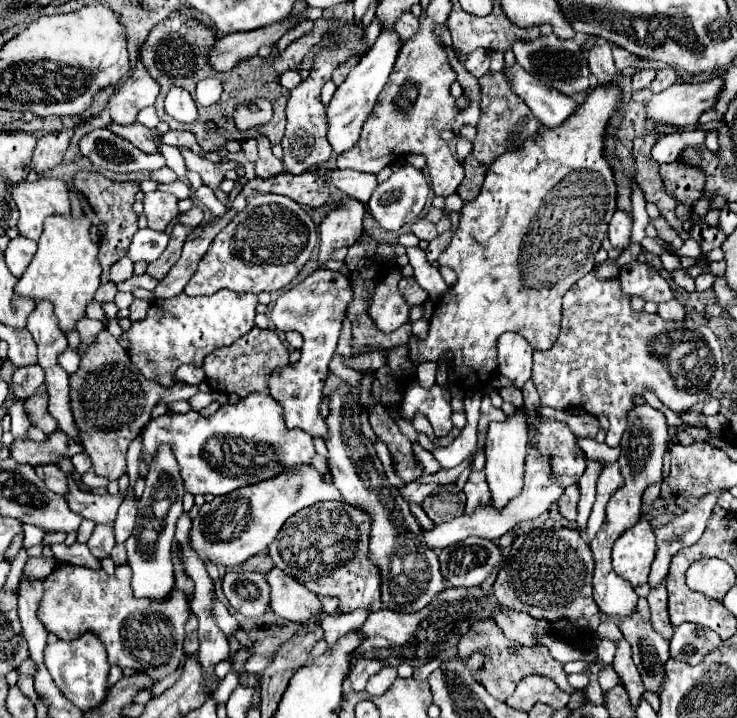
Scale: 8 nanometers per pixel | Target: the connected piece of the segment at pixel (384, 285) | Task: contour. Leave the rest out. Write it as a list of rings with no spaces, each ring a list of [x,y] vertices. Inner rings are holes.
[[[381,270],[379,282],[375,284],[375,290],[371,294],[371,302],[367,308],[367,314],[375,322],[375,326],[389,334],[397,330],[399,326],[409,322],[409,310],[411,306],[399,292],[399,280],[401,280],[401,270]]]

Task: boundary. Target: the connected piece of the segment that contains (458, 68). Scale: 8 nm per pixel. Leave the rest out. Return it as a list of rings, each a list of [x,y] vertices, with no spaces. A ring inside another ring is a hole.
[[[447,48],[447,56],[449,56],[449,64],[455,68],[455,72],[457,72],[457,82],[463,86],[463,90],[467,92],[467,96],[471,98],[473,96],[473,92],[475,90],[479,90],[479,84],[477,84],[477,78],[473,76],[473,74],[469,74],[467,70],[465,70],[465,66],[463,64],[459,64],[459,60],[455,60],[455,54],[451,52],[451,48]]]

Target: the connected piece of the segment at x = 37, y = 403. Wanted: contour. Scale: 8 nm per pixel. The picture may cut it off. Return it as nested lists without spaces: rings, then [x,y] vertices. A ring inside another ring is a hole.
[[[41,384],[39,392],[35,396],[31,396],[31,400],[25,402],[25,412],[29,414],[33,426],[41,428],[45,434],[51,434],[53,430],[57,430],[57,422],[47,410],[47,398],[49,398],[47,388],[45,388],[45,384]]]

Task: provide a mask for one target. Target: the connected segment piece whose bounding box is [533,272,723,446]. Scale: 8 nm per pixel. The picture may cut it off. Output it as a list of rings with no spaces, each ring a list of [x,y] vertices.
[[[593,272],[583,276],[563,296],[563,320],[555,344],[549,350],[533,352],[533,382],[539,390],[541,404],[555,410],[583,408],[593,416],[605,416],[611,424],[605,440],[609,446],[619,446],[619,440],[627,430],[627,414],[635,408],[635,396],[641,396],[645,390],[653,390],[667,408],[681,414],[697,402],[709,400],[721,378],[721,346],[717,336],[707,326],[701,326],[691,318],[681,322],[665,322],[659,314],[649,314],[645,310],[635,312],[631,308],[631,296],[621,290],[617,276],[599,280]]]

